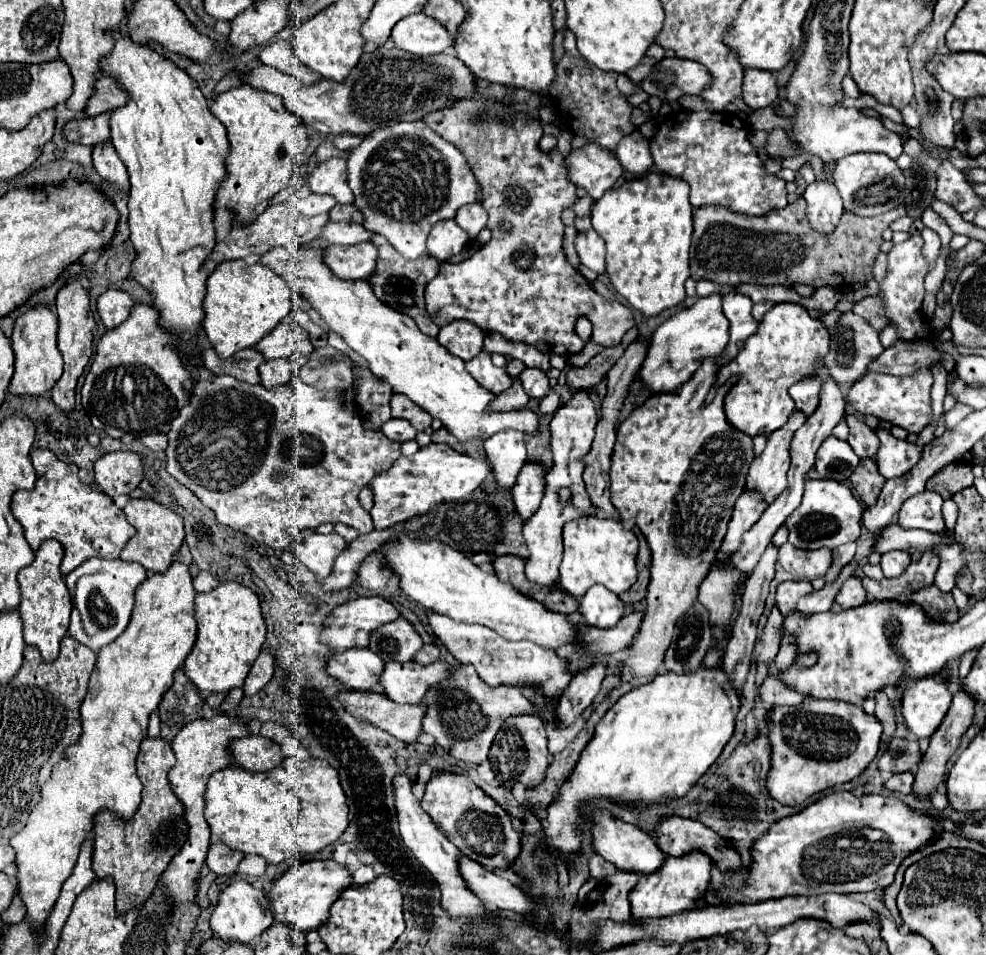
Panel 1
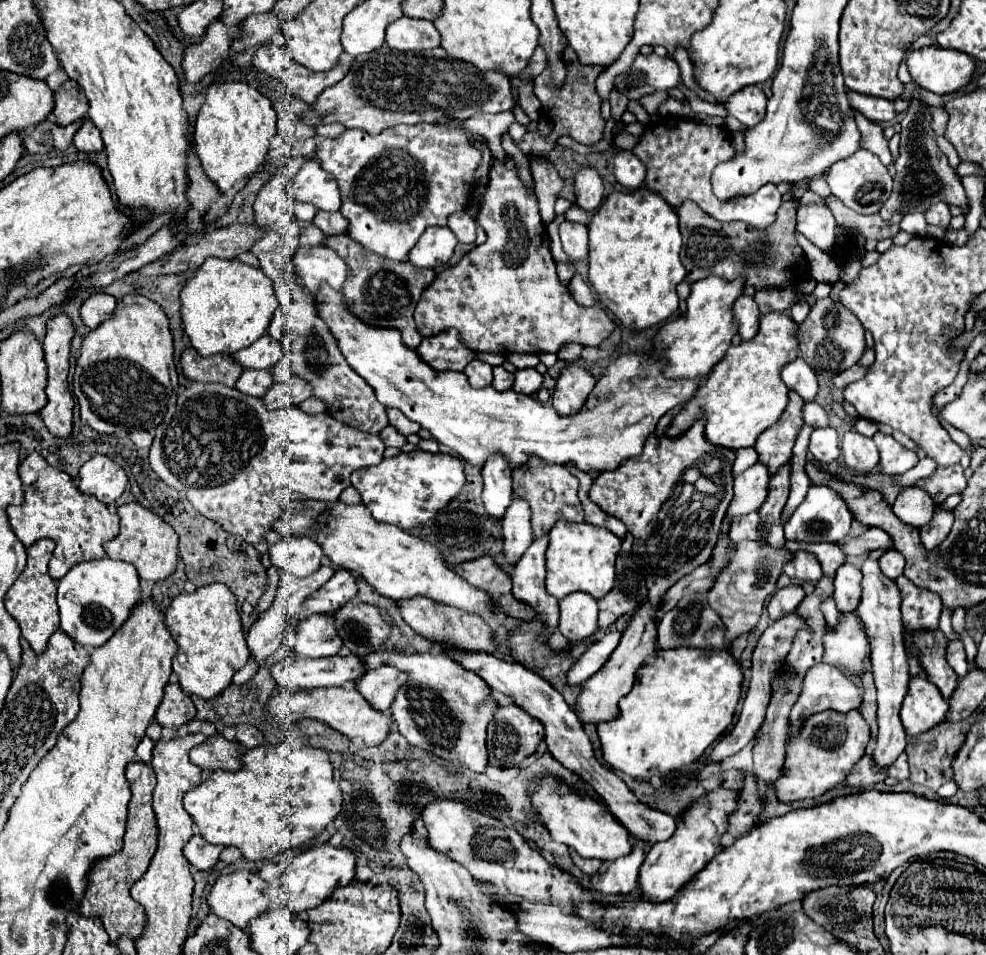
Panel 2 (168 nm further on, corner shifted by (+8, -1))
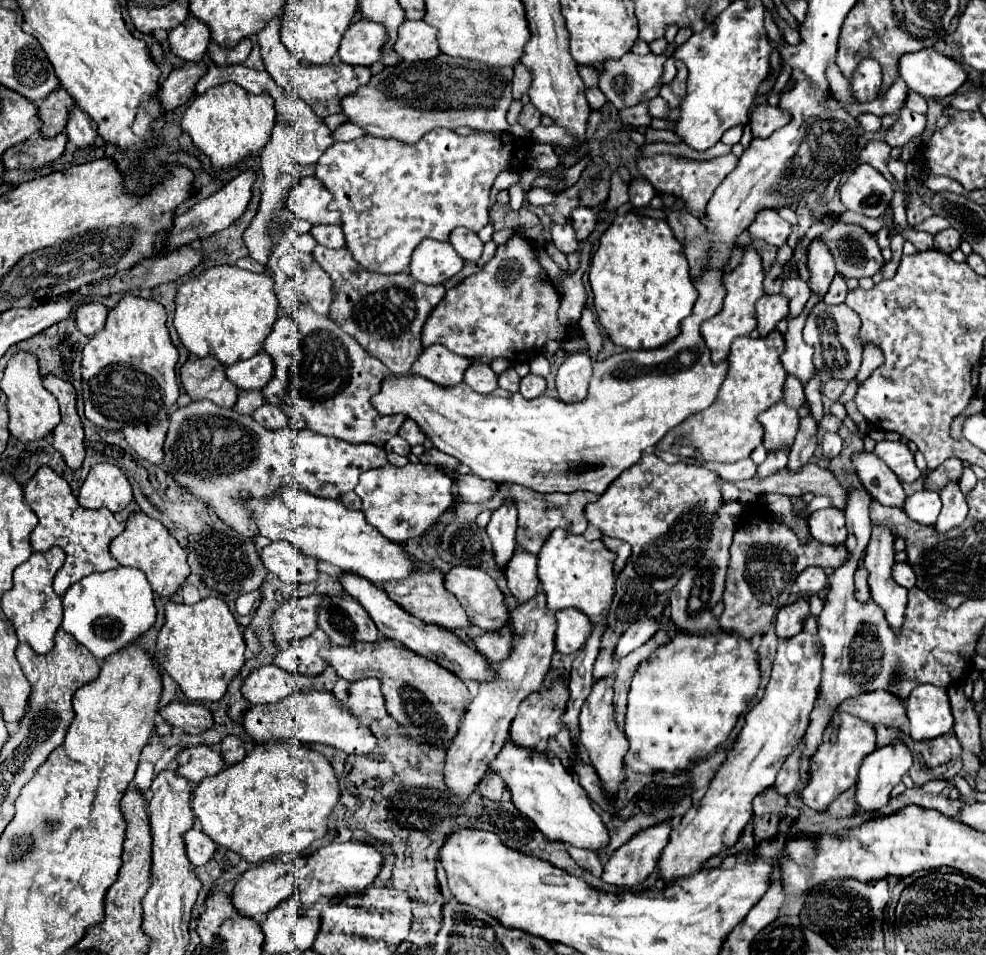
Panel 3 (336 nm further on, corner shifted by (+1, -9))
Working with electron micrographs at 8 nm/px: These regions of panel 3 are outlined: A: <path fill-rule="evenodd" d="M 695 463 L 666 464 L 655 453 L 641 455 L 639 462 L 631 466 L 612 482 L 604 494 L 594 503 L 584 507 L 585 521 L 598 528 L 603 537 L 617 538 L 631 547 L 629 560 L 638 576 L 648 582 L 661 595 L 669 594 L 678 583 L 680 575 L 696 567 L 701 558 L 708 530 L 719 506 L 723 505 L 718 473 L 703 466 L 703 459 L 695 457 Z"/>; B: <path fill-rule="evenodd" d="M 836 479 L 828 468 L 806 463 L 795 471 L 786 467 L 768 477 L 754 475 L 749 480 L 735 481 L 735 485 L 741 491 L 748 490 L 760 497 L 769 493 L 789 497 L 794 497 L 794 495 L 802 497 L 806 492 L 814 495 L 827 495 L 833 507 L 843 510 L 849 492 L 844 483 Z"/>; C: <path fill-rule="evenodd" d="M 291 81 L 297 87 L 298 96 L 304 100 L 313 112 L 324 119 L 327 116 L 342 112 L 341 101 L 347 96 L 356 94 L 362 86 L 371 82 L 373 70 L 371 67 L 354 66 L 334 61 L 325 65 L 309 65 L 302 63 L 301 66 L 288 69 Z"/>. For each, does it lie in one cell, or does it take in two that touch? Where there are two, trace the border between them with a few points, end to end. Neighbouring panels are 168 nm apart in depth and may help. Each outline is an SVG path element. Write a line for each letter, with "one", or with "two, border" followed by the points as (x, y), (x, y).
A: one
B: one
C: one

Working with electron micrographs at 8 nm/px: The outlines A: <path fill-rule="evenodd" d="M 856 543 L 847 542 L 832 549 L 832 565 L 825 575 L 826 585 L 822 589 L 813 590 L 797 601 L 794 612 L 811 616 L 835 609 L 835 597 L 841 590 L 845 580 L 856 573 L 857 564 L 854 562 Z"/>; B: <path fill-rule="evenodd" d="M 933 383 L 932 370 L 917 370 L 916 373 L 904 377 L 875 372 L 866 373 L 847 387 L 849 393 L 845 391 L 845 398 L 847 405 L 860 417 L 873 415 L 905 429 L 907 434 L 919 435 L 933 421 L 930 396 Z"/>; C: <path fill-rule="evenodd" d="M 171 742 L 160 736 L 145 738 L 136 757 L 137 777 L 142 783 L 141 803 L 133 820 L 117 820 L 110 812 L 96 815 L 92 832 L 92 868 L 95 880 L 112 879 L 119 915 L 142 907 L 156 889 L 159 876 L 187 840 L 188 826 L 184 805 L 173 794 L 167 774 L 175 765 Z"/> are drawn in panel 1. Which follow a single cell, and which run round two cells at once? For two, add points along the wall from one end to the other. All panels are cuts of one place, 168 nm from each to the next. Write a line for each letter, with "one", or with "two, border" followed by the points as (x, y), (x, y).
A: two, border (853, 562), (850, 561), (837, 574), (835, 580), (826, 582)
B: one
C: one

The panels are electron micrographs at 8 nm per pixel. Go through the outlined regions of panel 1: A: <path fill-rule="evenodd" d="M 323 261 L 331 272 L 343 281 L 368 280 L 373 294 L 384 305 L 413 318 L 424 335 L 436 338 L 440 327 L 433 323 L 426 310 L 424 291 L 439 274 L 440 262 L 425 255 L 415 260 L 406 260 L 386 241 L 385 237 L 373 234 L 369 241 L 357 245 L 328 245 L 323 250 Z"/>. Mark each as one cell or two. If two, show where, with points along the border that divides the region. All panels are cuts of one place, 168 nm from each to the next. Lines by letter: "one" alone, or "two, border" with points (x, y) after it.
A: two, border (369, 241), (375, 246), (377, 253), (375, 266), (368, 279)

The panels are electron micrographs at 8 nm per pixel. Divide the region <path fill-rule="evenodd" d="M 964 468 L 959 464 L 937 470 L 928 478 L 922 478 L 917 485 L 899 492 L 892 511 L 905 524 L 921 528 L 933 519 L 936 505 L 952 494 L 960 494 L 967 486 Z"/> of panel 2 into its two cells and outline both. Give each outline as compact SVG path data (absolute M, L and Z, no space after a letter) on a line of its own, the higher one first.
M959 464L945 468L938 466L933 474L928 478L922 478L916 486L925 489L934 504L941 505L948 496L960 494L967 486L963 471L964 468Z
M910 486L899 492L892 511L905 524L921 528L929 525L935 513L936 504L925 489Z

